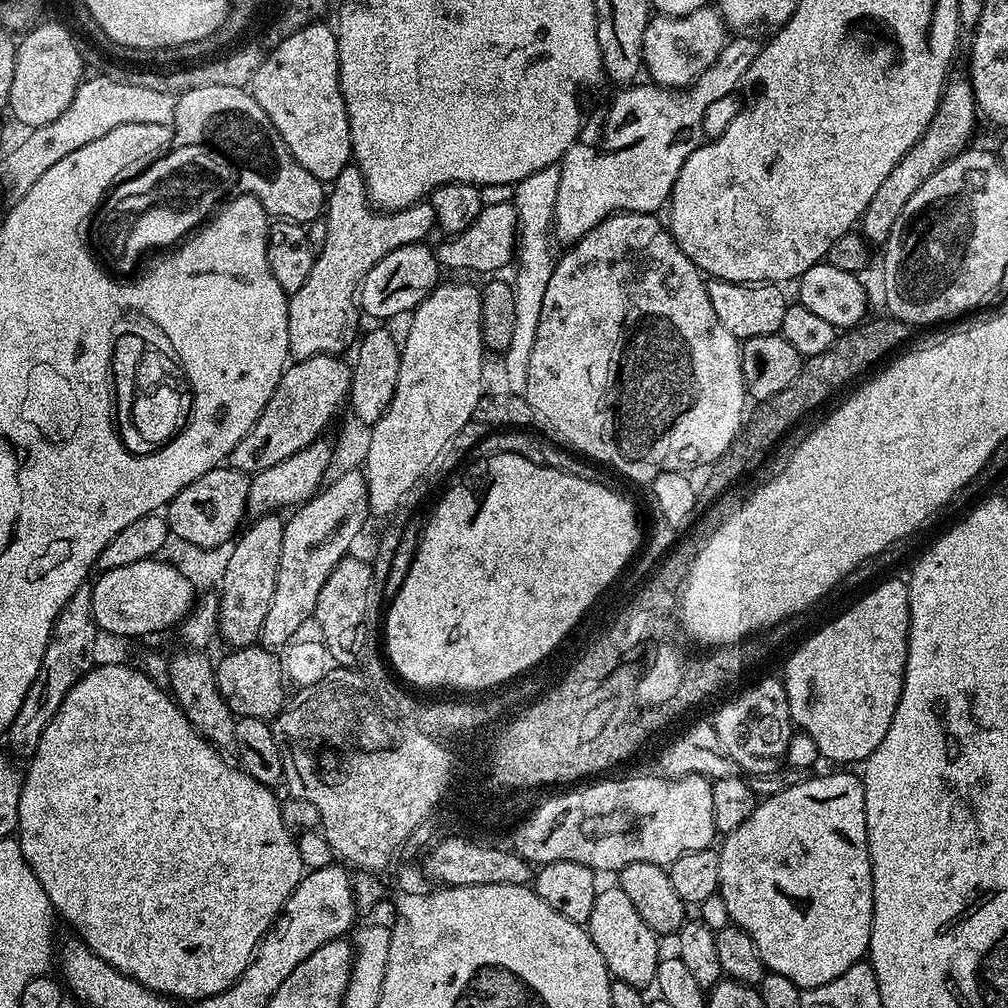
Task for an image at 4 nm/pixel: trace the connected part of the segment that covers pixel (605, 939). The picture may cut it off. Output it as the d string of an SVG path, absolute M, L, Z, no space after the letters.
M619 886L601 887L594 898L594 910L590 910L590 918L586 925L594 946L602 954L608 967L609 976L622 983L632 984L636 989L643 989L643 984L651 985L656 979L656 968L662 959L662 951L656 943L656 933L642 922L642 914L626 898Z

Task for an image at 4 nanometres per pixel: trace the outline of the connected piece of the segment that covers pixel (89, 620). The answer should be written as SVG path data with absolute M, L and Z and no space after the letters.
M86 582L78 586L78 590L74 590L74 594L70 594L70 598L62 606L52 627L46 654L42 654L42 666L34 682L30 682L30 690L26 690L22 706L18 706L18 714L14 714L14 722L10 722L8 727L7 747L17 757L31 758L35 754L50 718L58 714L58 706L62 706L66 694L70 694L74 685L94 667L92 655L96 652L96 636L98 637L98 629L92 613L92 584Z

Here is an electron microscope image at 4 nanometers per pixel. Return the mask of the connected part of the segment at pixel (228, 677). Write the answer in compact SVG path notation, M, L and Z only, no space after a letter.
M263 646L237 648L227 654L229 656L224 661L216 664L218 690L222 690L226 706L230 706L230 710L238 718L249 716L268 720L275 717L286 703L286 673L282 667L281 657Z

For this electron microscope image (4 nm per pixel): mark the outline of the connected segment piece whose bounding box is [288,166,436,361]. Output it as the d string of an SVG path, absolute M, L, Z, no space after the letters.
M355 166L344 168L342 174L338 174L338 178L331 181L330 187L326 192L326 211L323 213L322 219L326 222L326 242L315 253L312 261L312 269L310 270L310 278L306 278L306 283L303 284L297 292L293 292L288 296L288 351L293 361L305 360L311 356L340 356L341 353L343 353L343 348L346 347L348 343L351 345L358 336L356 327L359 326L360 320L362 321L362 313L358 307L358 297L360 294L360 283L364 281L366 274L370 274L370 270L374 270L374 266L377 262L386 254L390 254L390 250L398 250L398 246L402 246L403 244L419 244L427 241L429 239L427 236L430 235L431 232L434 232L436 228L434 210L432 209L431 203L428 202L412 204L409 208L403 208L397 212L386 212L373 208L368 202L368 191L364 185L364 174Z

